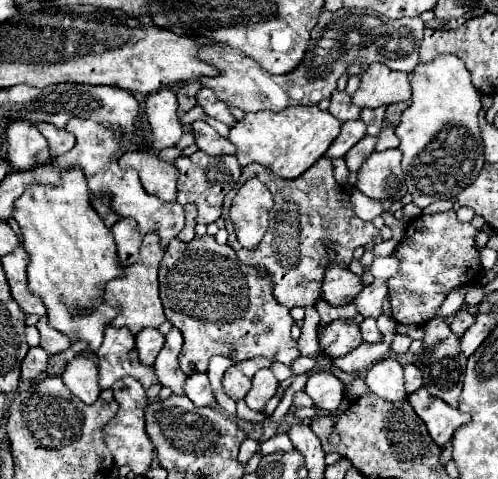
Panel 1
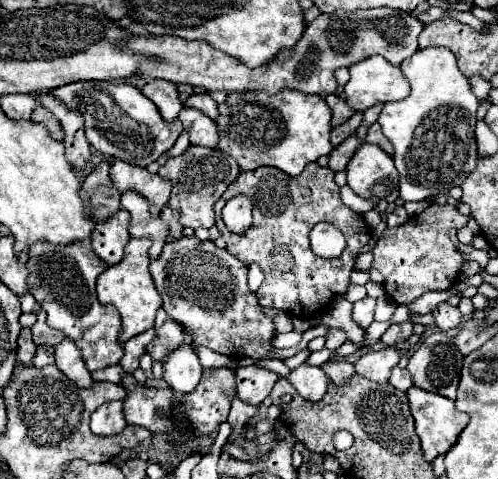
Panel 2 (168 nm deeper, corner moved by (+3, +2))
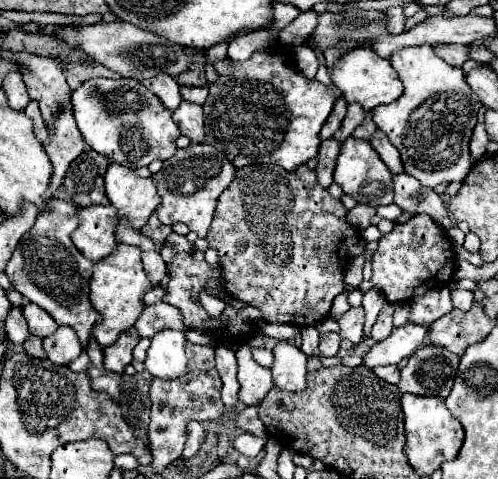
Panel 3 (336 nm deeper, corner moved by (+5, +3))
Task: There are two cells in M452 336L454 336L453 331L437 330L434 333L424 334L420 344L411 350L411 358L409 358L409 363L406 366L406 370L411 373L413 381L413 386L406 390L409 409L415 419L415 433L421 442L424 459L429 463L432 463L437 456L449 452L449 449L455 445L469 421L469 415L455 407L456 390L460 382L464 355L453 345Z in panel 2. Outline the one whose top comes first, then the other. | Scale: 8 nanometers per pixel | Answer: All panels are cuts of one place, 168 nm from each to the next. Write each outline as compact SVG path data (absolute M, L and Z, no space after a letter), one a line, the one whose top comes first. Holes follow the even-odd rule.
M436 331L424 334L420 344L411 350L406 370L411 373L413 386L422 391L432 392L456 400L456 390L459 386L464 355L453 345L453 331Z
M411 386L409 390L406 390L406 393L411 415L415 419L415 433L421 442L424 459L432 463L437 456L447 454L449 449L455 445L461 432L467 426L469 415L459 411L455 407L455 401L440 394L422 391L417 386Z

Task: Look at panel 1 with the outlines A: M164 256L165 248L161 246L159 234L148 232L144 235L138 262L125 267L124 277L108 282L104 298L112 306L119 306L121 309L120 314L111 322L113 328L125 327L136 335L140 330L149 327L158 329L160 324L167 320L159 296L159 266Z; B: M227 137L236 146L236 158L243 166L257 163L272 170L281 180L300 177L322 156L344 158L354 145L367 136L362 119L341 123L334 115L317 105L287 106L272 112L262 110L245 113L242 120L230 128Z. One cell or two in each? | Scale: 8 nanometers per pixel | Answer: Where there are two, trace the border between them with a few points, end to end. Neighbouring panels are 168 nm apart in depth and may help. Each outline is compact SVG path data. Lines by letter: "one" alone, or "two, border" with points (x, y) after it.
A: one
B: two, border (342, 123), (339, 133), (325, 151), (325, 155)

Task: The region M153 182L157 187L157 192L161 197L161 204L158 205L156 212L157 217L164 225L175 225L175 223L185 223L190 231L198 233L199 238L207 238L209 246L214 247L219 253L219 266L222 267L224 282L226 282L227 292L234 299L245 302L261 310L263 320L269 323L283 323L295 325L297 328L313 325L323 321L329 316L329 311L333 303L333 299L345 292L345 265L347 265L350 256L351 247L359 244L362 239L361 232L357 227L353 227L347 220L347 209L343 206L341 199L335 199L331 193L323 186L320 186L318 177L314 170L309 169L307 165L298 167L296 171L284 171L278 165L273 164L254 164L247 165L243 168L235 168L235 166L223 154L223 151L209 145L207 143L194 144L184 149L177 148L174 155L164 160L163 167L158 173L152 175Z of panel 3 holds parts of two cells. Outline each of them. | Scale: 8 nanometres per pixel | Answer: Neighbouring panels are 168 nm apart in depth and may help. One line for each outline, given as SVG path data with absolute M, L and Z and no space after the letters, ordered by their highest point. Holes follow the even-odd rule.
M191 143L184 149L177 148L174 155L164 160L161 170L152 175L161 197L161 204L156 209L159 221L169 226L185 223L190 231L198 233L199 238L205 238L213 222L219 196L232 183L235 172L235 166L223 151L213 145Z
M254 164L247 165L243 168L236 168L234 179L219 196L218 203L215 208L213 222L209 226L206 238L209 241L209 246L214 247L219 253L219 266L222 267L224 282L226 282L227 292L234 299L245 302L261 310L263 320L269 323L283 323L295 325L297 328L313 325L323 321L329 316L329 311L333 303L333 299L345 292L345 265L347 265L350 256L351 247L359 244L362 239L361 232L357 227L353 227L347 220L347 209L343 206L341 199L335 199L331 193L323 186L320 186L318 177L314 170L309 169L307 165L298 167L296 171L284 171L278 165L273 164Z

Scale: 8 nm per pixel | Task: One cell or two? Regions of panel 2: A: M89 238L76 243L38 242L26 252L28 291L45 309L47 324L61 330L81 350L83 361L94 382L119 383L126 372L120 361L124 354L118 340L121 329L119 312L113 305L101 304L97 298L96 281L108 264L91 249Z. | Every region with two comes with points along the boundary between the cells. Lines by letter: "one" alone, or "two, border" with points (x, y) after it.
A: two, border (119, 364), (114, 363), (100, 369), (95, 369), (90, 373)

